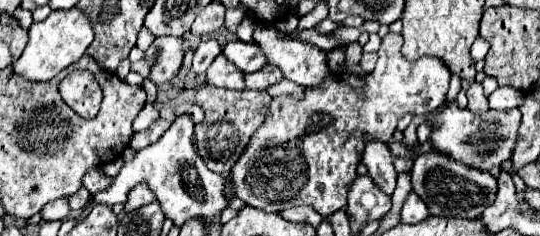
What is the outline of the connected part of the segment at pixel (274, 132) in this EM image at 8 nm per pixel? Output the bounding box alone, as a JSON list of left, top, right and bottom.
[230,32,450,218]

